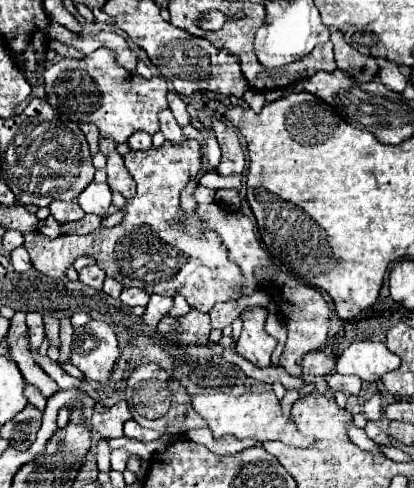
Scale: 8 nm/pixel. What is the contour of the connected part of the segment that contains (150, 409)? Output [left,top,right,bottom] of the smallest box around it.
[125,363,205,433]

